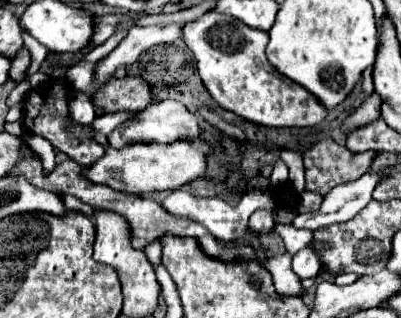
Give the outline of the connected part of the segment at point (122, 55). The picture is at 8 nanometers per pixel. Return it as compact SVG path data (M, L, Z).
M184 24L130 28L128 36L98 64L98 70L96 70L98 82L106 84L120 64L130 66L132 62L136 62L140 52L144 52L148 46L166 44L166 42L174 42L174 40L182 38L182 28L184 28Z

